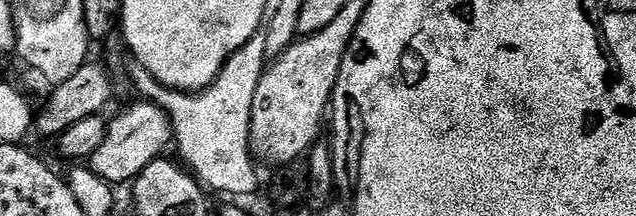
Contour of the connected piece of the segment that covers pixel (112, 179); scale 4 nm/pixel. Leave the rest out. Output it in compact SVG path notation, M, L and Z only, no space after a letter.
M137 102L130 104L115 120L111 119L106 126L106 137L92 154L88 167L104 182L112 186L129 185L143 170L163 155L166 147L172 144L170 120L155 104Z

